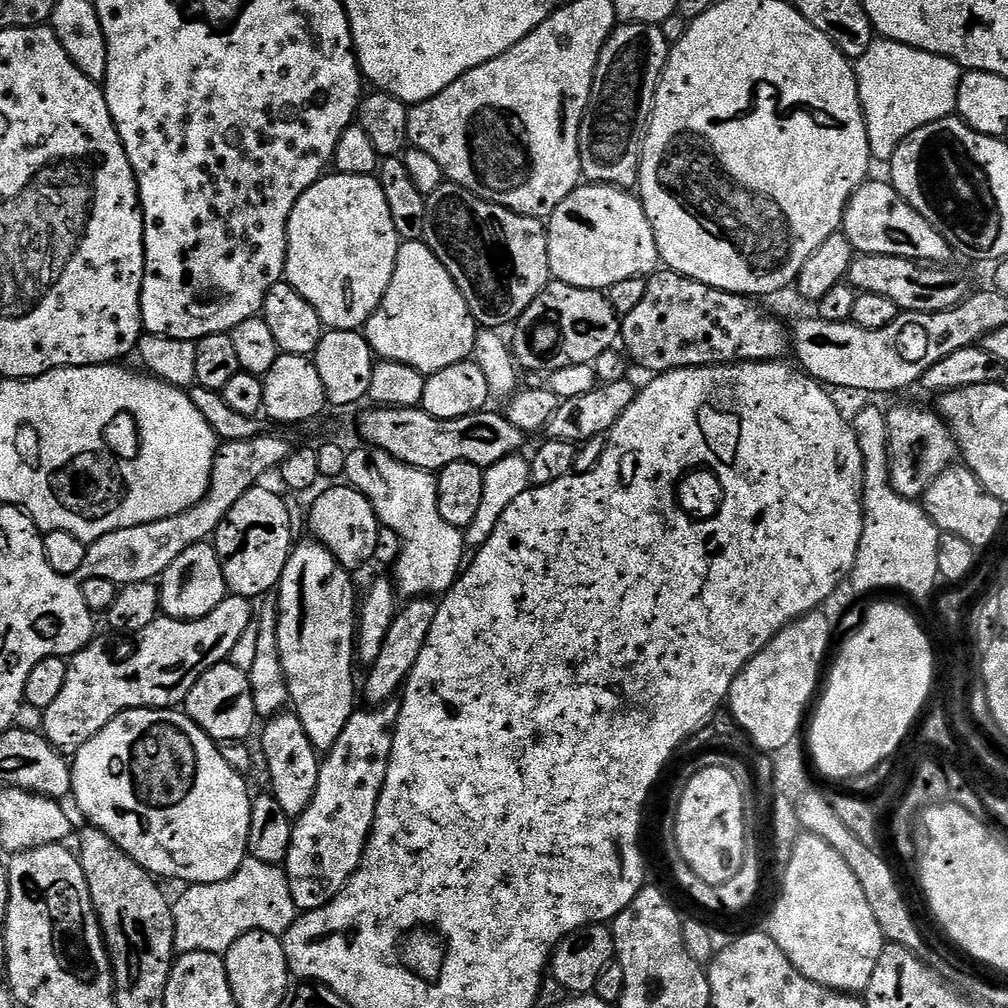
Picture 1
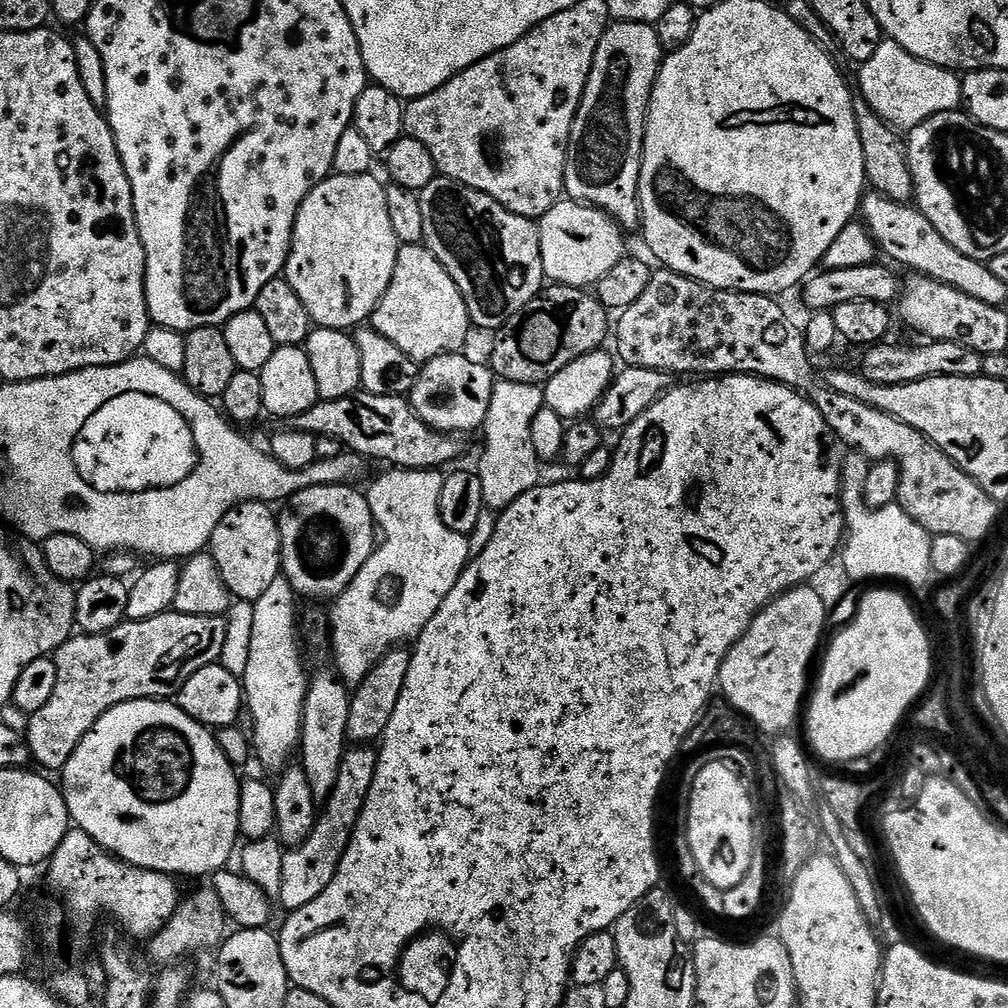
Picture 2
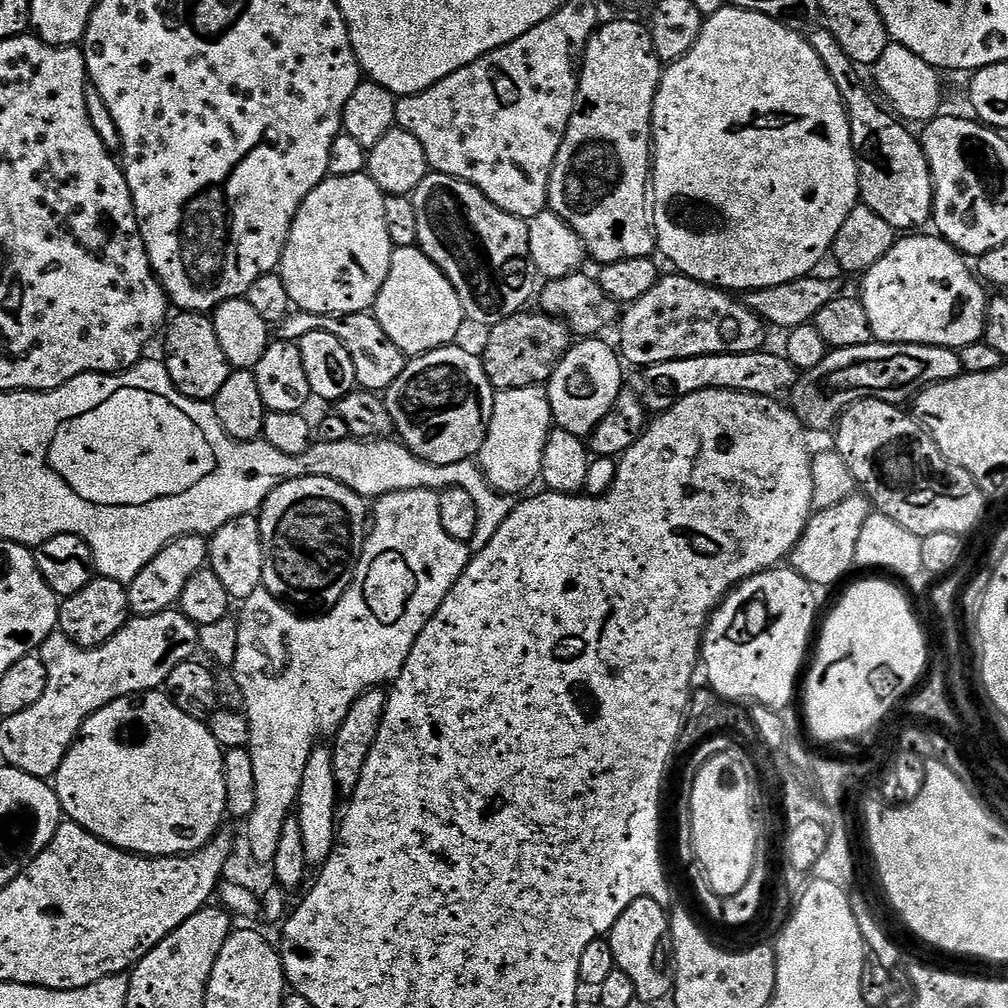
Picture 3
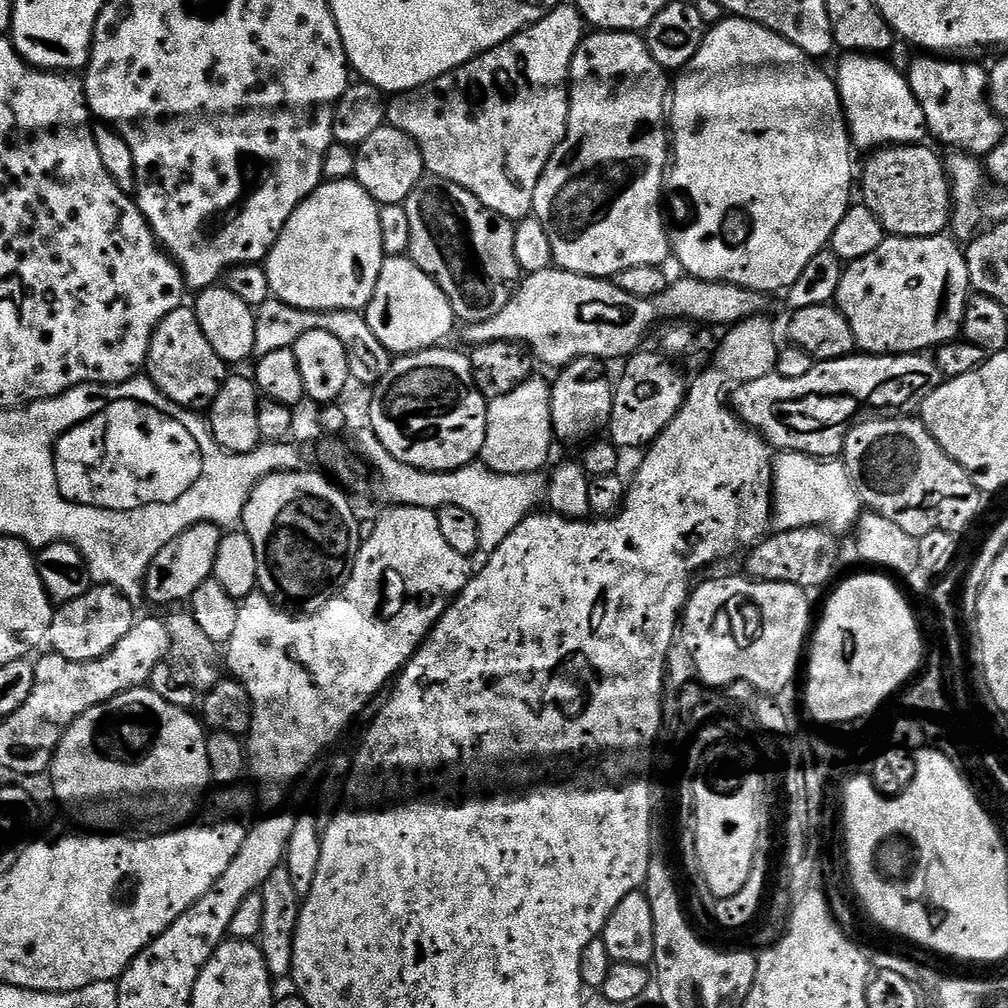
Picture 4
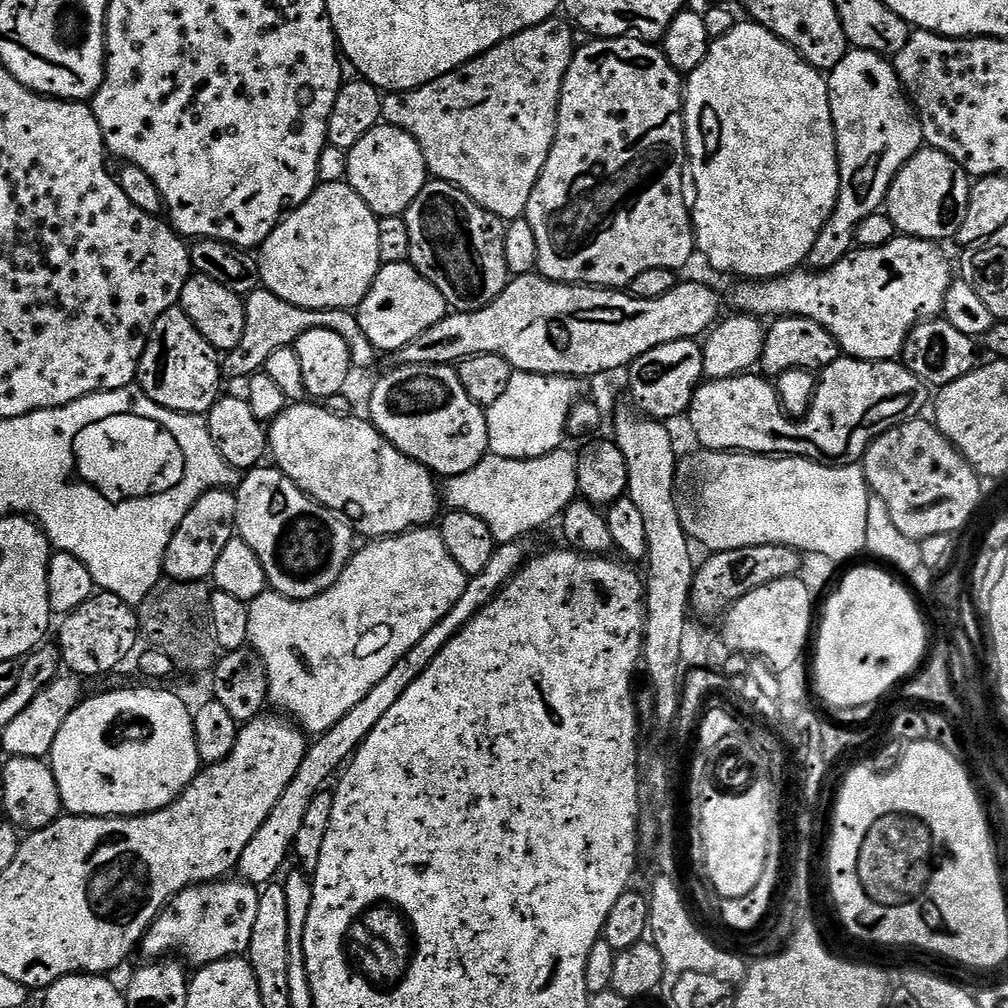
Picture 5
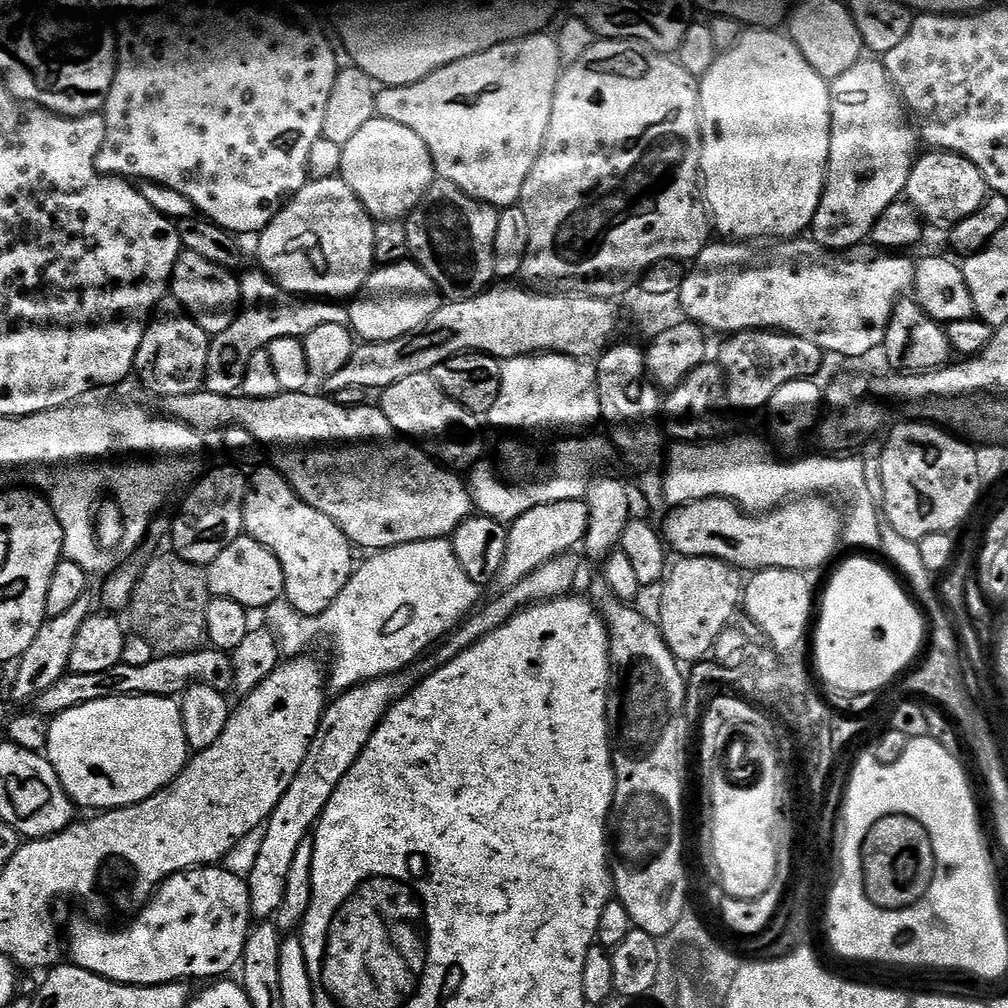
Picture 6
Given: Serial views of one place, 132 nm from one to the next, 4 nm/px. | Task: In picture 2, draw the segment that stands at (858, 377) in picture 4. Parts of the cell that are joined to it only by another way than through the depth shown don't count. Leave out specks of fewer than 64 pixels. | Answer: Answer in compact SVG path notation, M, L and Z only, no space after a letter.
M938 340L924 342L921 348L894 348L890 342L867 349L864 356L862 375L876 384L906 384L929 379L932 376L972 377L981 375L983 357L968 347L954 342Z

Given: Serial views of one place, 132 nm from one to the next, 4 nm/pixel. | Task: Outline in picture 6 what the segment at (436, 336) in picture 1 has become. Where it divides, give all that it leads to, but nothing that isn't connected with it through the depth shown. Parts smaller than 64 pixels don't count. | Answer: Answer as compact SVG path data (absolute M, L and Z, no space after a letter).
M414 262L385 264L368 275L368 282L362 294L357 295L347 305L348 324L361 341L369 344L386 342L402 338L411 332L418 332L440 309L441 303L440 293L430 282L428 275Z

